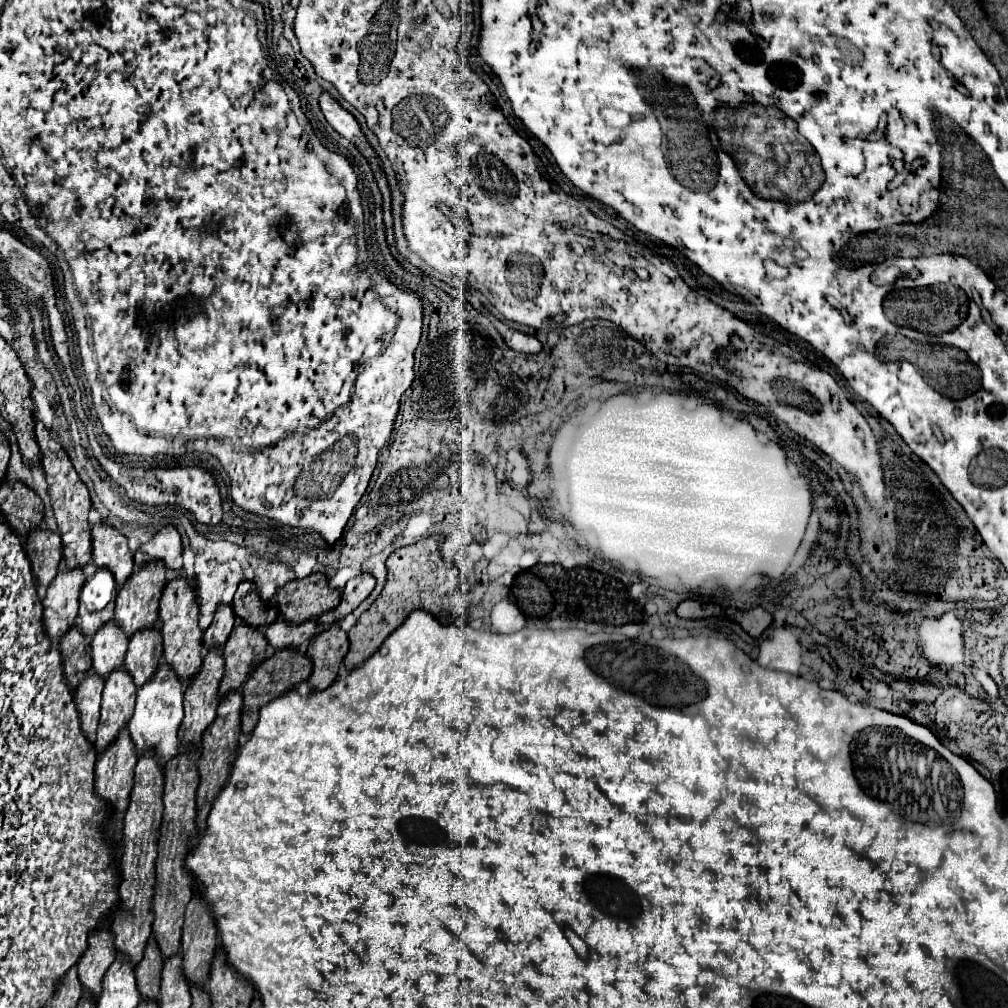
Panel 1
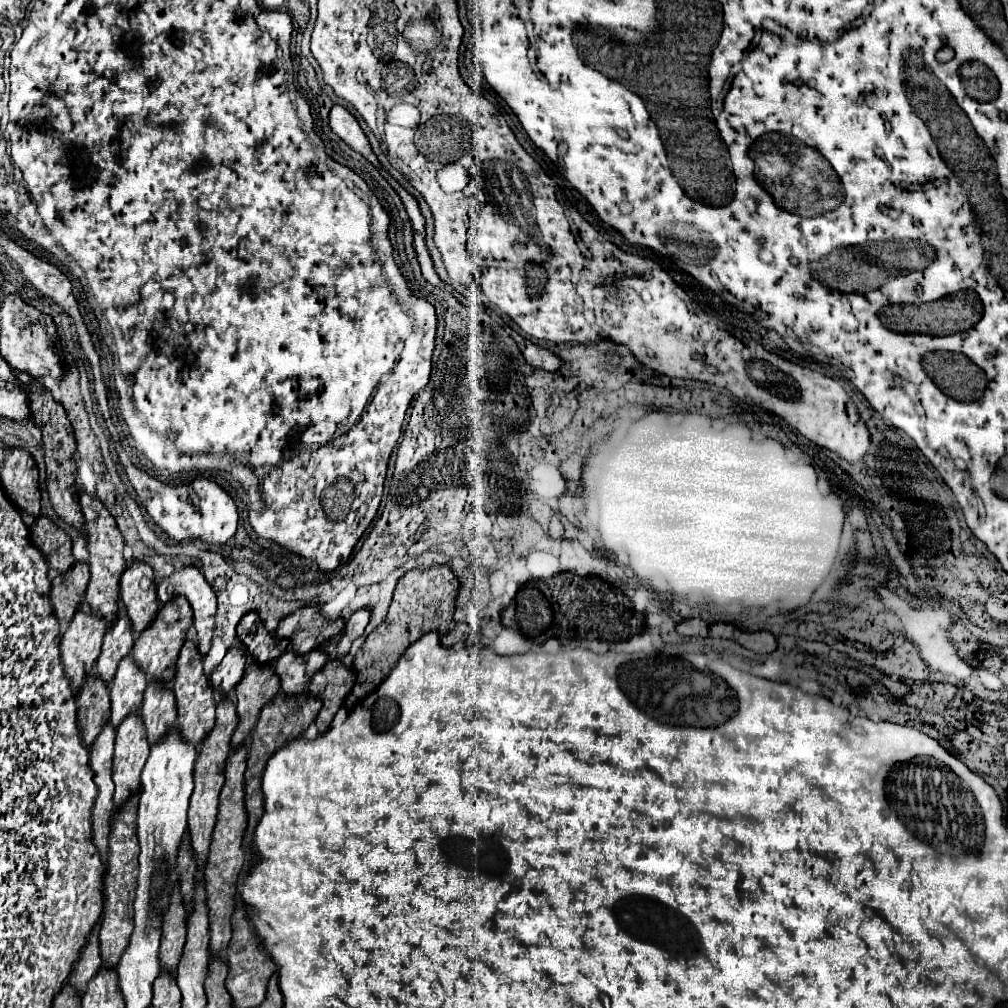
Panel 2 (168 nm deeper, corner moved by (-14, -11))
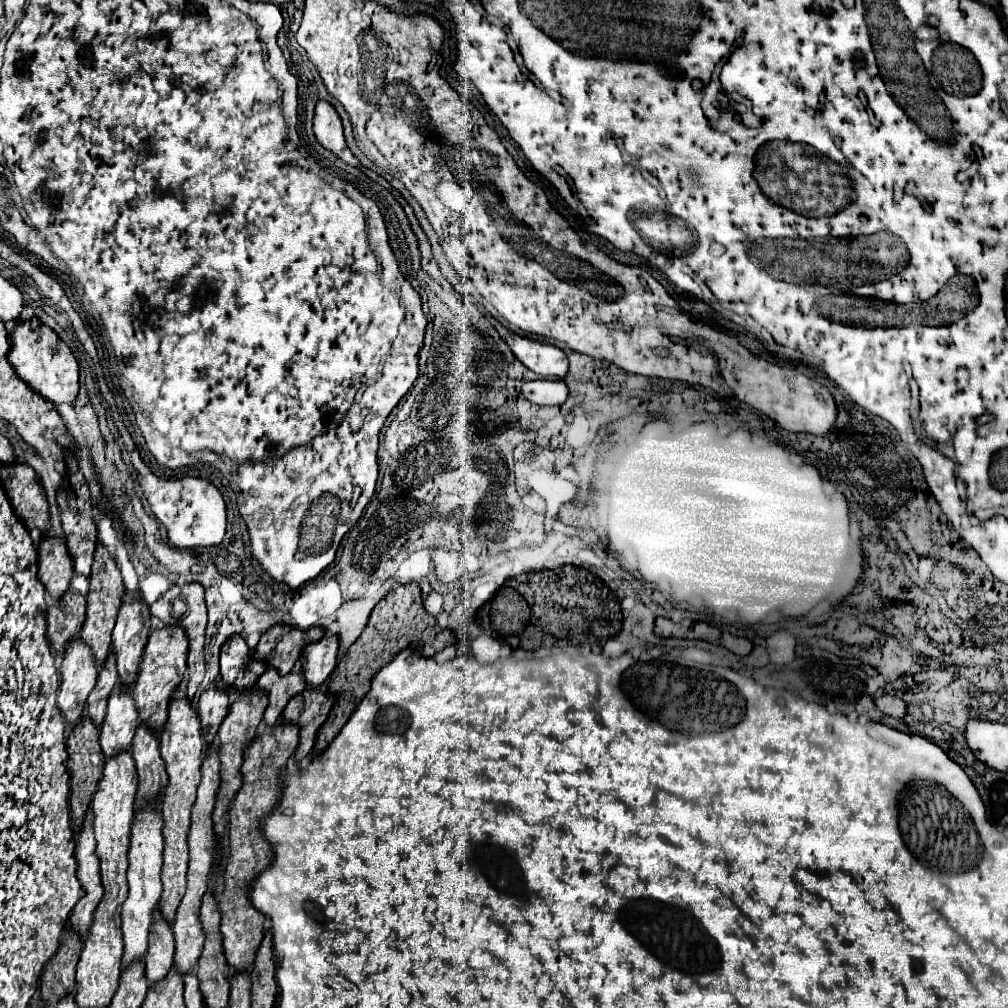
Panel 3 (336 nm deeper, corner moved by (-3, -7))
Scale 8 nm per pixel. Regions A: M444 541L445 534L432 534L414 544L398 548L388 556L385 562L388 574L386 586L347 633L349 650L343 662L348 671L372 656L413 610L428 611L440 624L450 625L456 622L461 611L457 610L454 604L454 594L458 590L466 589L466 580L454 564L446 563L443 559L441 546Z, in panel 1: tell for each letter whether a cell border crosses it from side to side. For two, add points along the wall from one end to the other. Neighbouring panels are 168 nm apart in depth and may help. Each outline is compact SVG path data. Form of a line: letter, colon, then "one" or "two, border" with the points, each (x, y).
A: one

